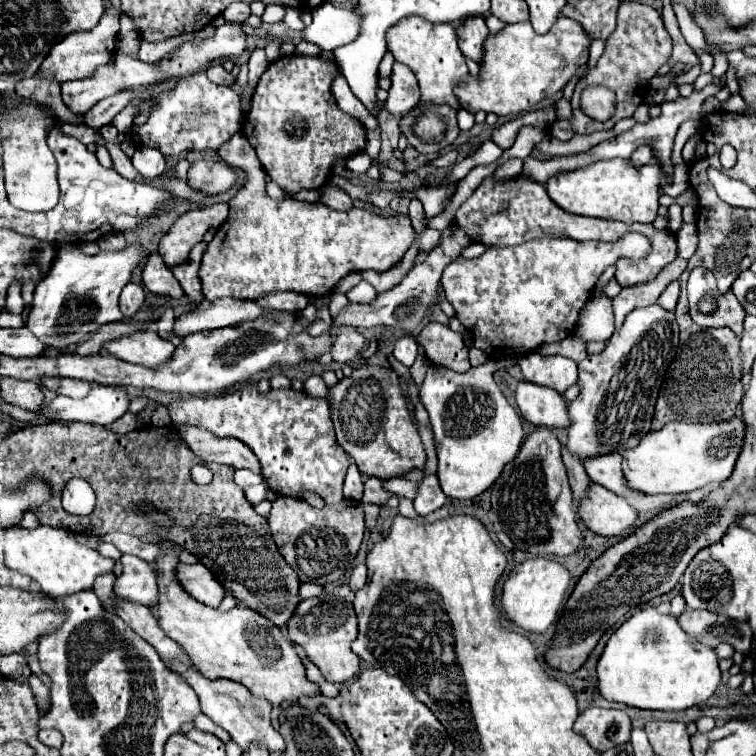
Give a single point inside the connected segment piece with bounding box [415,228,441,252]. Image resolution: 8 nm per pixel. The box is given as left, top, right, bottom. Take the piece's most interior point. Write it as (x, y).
(428, 237)

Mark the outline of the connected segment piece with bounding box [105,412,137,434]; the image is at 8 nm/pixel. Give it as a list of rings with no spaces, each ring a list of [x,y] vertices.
[[[127,412],[125,416],[121,416],[119,420],[115,420],[113,424],[109,424],[105,428],[111,432],[117,432],[117,434],[127,434],[127,432],[135,430],[135,426],[137,426],[137,416],[129,416],[129,412]]]

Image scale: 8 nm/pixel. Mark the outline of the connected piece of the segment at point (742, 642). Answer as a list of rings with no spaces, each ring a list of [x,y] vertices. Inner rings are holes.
[[[689,608],[677,616],[677,622],[689,636],[713,648],[721,642],[729,642],[737,652],[747,654],[751,650],[751,628],[745,622],[729,620],[727,616],[709,610]]]

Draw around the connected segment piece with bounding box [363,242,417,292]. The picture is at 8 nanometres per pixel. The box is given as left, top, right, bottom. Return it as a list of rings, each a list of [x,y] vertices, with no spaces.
[[[413,242],[411,248],[409,248],[409,252],[405,254],[405,258],[403,258],[397,266],[393,266],[389,272],[365,270],[365,272],[363,272],[363,280],[367,280],[369,284],[373,284],[373,288],[375,288],[377,292],[387,292],[387,290],[395,288],[395,286],[405,278],[405,274],[413,268],[415,258],[417,258],[417,244]]]

